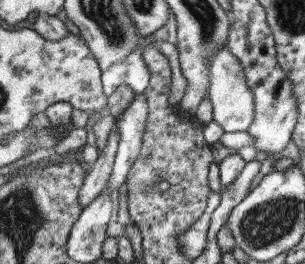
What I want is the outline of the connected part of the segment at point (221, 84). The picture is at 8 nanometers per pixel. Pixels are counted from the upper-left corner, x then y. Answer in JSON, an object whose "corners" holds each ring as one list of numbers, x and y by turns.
{"corners":[[224,45,212,55,212,61,208,61,208,65,210,73,208,97,212,102,213,120,220,124,226,133,246,131,254,119,254,94,246,84,242,62,230,53,228,45]]}

